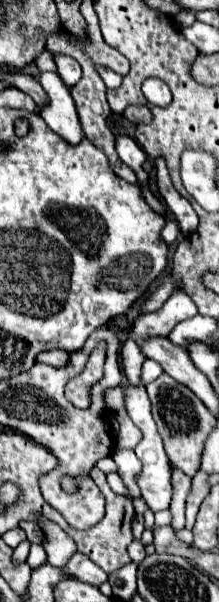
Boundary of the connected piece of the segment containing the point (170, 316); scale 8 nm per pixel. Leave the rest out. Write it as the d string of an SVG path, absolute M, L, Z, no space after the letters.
M176 286L172 296L164 302L160 310L136 318L134 328L132 328L132 338L136 342L142 342L148 336L168 336L178 322L188 320L196 314L198 310L192 298L188 298L188 294L184 294L184 290Z

